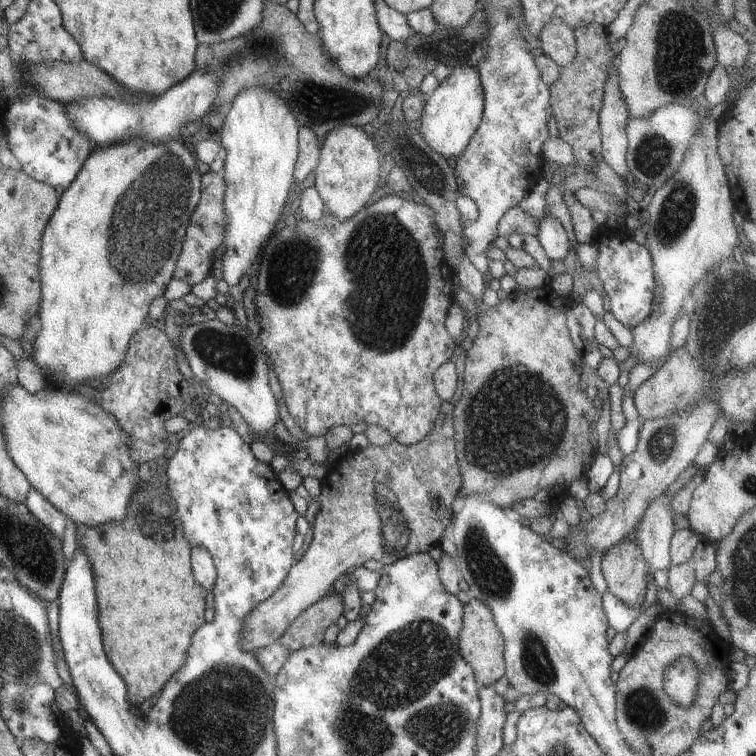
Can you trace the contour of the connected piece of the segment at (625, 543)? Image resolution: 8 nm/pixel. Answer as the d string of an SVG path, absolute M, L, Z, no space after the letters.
M630 536L613 544L603 552L600 561L606 590L630 607L642 603L647 586L645 576L653 570L643 558L640 546L633 539Z

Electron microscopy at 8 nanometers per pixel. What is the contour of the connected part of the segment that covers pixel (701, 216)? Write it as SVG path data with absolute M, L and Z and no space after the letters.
M703 117L696 124L696 133L691 135L688 147L677 170L661 186L654 190L653 197L647 206L647 219L643 224L645 232L645 246L652 258L652 271L661 282L661 302L657 314L651 312L646 319L636 324L630 331L633 342L630 354L637 356L639 362L656 361L669 352L669 334L672 323L679 318L681 308L687 309L690 304L690 290L711 268L725 258L733 257L733 246L739 245L737 226L733 225L731 212L734 206L729 185L724 173L724 166L717 152L717 127L716 121Z

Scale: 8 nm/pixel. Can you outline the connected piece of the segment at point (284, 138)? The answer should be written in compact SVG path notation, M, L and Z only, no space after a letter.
M250 86L240 90L238 95L235 95L232 101L230 101L229 108L225 111L224 120L221 125L220 134L220 146L226 153L224 158L223 169L220 173L224 180L225 190L224 190L224 215L226 220L224 221L224 239L222 244L225 246L225 253L222 254L222 279L231 286L232 284L237 284L239 278L243 272L252 273L257 264L257 260L260 256L260 251L265 244L266 240L273 234L273 227L275 222L277 222L277 216L282 212L284 208L284 203L287 198L287 190L289 190L289 185L294 182L294 164L298 155L298 127L296 116L293 116L292 112L289 112L288 104L279 96L275 96L270 90L265 90L260 86Z

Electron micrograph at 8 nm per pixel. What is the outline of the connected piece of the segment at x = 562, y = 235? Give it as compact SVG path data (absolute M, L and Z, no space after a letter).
M544 215L539 219L537 240L545 252L545 256L551 260L568 261L571 257L571 246L567 239L565 229L556 218Z

